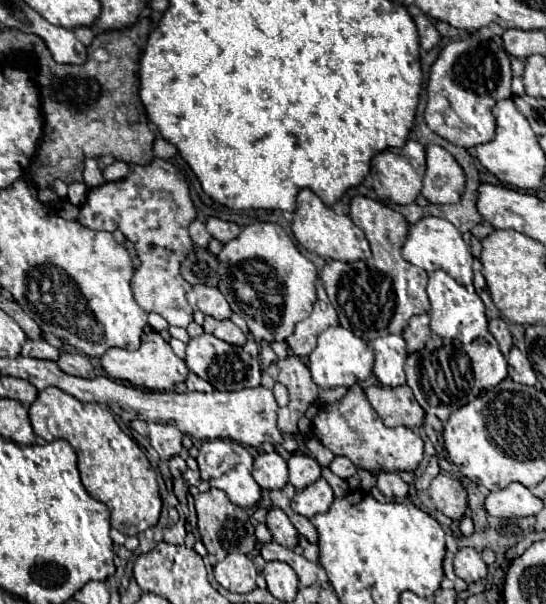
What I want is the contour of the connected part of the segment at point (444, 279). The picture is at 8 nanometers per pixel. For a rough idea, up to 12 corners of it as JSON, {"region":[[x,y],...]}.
{"region":[[447,272],[429,276],[431,332],[465,344],[487,334],[481,298]]}

